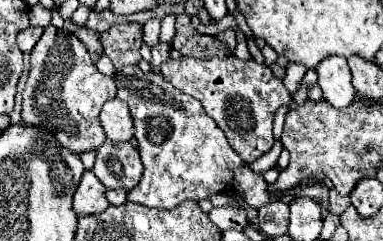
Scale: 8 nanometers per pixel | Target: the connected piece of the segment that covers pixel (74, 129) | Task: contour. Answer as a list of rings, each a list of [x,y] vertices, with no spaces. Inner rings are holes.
[[[45,27],[45,33],[31,51],[31,71],[23,91],[23,125],[49,129],[57,135],[59,143],[73,153],[91,151],[105,141],[99,111],[103,103],[113,97],[113,77],[97,71],[87,47],[65,29]]]

